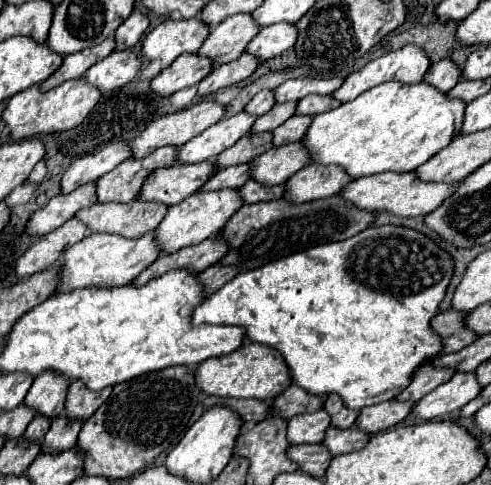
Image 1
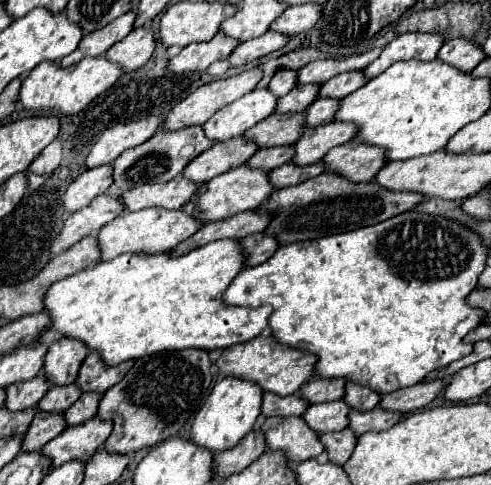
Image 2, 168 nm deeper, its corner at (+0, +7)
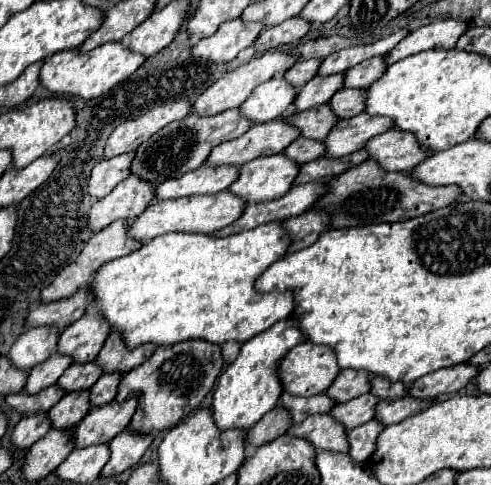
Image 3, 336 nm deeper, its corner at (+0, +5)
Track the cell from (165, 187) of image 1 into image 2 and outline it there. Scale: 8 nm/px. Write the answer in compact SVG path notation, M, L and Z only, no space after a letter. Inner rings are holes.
M243 136L217 142L209 150L199 154L191 164L187 164L183 176L195 182L209 182L211 178L235 166L243 166L245 160L249 160L257 150L259 146L253 140L243 140Z

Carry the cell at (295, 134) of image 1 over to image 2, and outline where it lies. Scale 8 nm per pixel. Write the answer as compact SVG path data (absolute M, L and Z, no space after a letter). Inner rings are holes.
M317 98L307 108L307 128L329 124L335 120L335 114L339 110L339 98Z

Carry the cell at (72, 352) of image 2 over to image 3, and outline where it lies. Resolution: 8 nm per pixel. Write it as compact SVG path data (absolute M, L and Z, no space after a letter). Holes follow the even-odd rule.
M87 312L75 324L67 326L57 342L57 352L63 356L71 356L75 362L93 362L109 336L109 324L97 314Z

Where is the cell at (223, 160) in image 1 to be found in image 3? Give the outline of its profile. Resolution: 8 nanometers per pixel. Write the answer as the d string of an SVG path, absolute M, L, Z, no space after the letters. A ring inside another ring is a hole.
M319 104L299 114L295 112L291 116L283 116L283 120L299 128L303 138L315 138L315 140L323 140L329 134L329 130L337 124L337 118L333 116L327 104Z

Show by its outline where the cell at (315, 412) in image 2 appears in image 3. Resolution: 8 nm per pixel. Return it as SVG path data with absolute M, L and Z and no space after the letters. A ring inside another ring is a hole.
M363 394L359 398L349 400L349 402L335 404L329 410L329 414L337 422L341 422L347 430L351 430L351 428L357 428L357 426L361 426L373 418L377 402L379 402L379 398L375 398L373 394Z

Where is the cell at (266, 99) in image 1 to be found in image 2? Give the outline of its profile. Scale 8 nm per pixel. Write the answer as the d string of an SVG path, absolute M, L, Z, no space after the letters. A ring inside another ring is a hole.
M291 68L279 70L273 76L273 80L269 82L269 90L277 92L277 96L285 96L287 92L291 92L297 86L297 76L299 76L299 70L291 70Z

